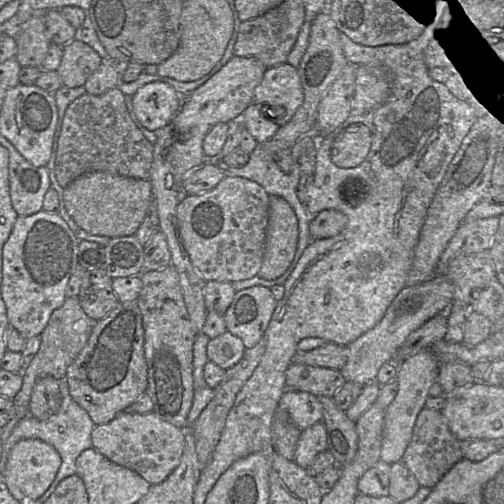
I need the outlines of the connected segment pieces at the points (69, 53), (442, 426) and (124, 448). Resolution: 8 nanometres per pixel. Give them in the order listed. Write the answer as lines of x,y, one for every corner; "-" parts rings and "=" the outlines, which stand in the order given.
75,38
63,46
61,63
56,71
62,79
63,86
83,86
102,61
91,46
=
423,408
417,416
411,440
403,454
401,463
415,476
420,487
432,489
462,459
461,441
453,435
442,413
=
122,412
107,424
97,425
91,433
92,448
111,462
128,468
149,484
163,482
178,466
185,446
186,429
178,428
155,413

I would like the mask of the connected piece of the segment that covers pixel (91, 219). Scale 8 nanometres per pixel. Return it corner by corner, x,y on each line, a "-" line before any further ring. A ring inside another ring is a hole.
87,172
63,189
63,201
68,215
85,232
109,238
133,236
152,202
152,188
147,179

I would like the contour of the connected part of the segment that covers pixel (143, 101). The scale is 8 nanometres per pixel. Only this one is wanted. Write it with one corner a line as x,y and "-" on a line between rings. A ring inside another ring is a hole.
153,81
135,92
132,104
140,123
148,130
155,131
172,123
183,104
183,98
171,85

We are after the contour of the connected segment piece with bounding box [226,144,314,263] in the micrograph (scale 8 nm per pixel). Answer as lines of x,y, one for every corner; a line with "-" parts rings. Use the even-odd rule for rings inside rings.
258,144
257,147
249,154
249,160
246,165
236,169
226,168
226,175
242,177
256,182
265,189
269,196
281,196
292,206
299,222
298,247
293,261
293,263
297,263
306,247
312,241
312,236
309,232
309,223
314,218
313,214
309,212
307,205
301,200
299,196
299,169
293,165
291,172
284,172
280,168
276,156
270,154
267,150
265,150
263,144

